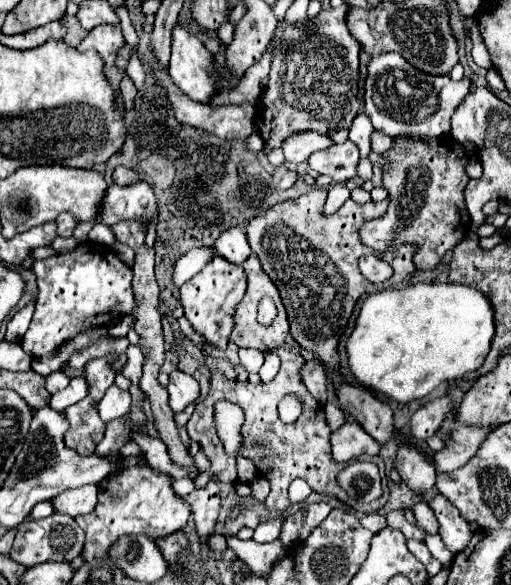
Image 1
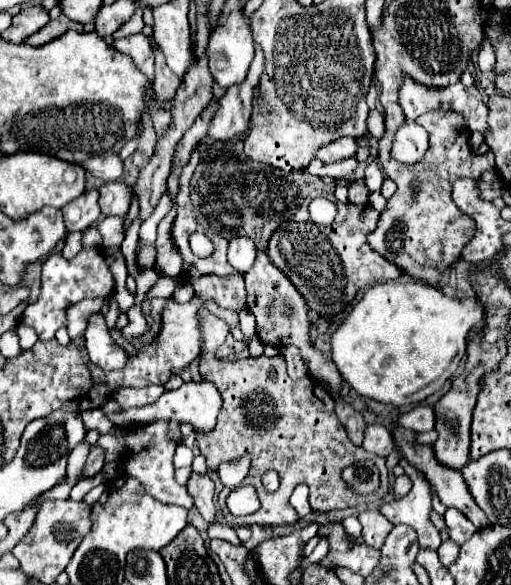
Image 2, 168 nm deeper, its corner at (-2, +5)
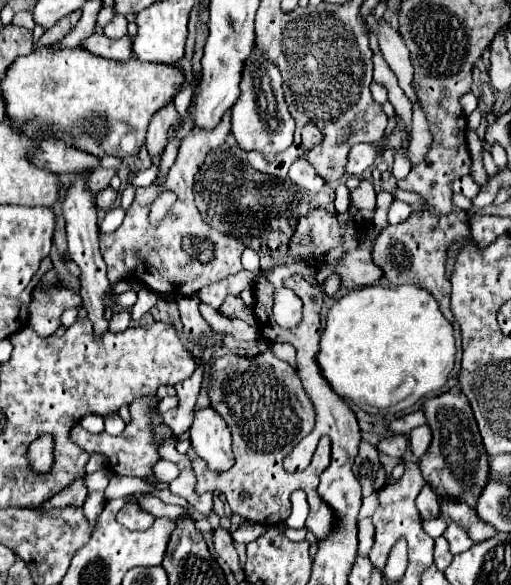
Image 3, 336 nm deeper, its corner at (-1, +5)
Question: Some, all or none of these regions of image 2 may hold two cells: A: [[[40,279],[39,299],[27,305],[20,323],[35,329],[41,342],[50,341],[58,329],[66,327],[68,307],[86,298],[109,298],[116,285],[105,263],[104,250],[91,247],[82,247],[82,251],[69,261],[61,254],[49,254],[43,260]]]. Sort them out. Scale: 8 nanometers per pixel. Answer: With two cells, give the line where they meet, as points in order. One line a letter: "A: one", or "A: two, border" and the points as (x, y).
A: one

